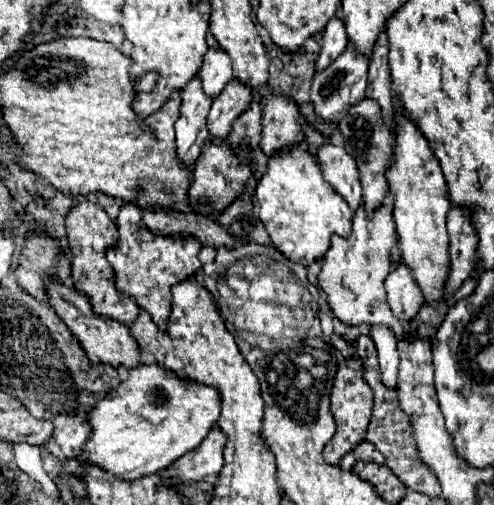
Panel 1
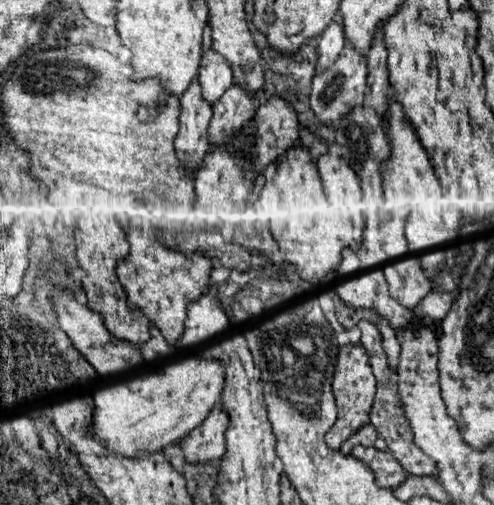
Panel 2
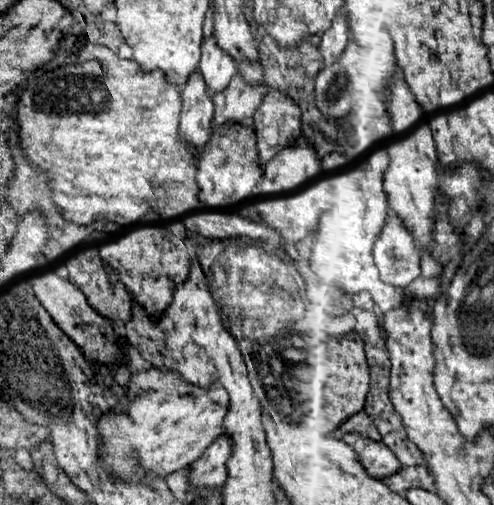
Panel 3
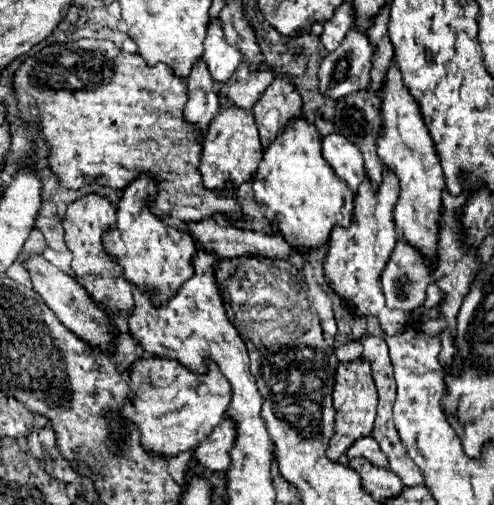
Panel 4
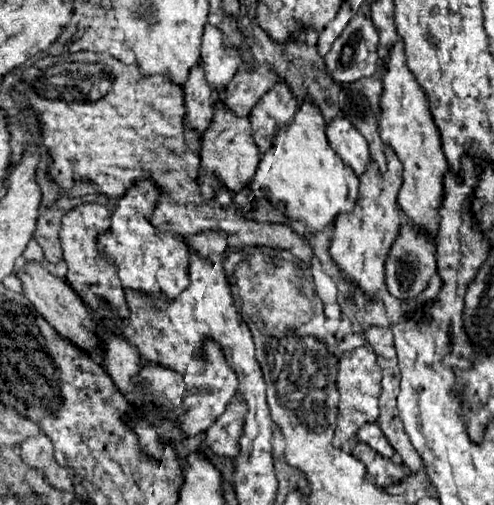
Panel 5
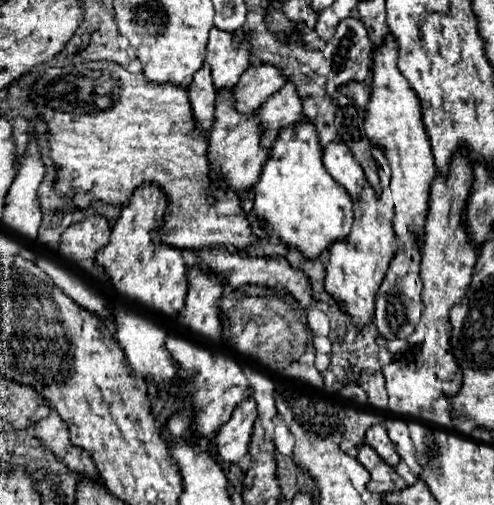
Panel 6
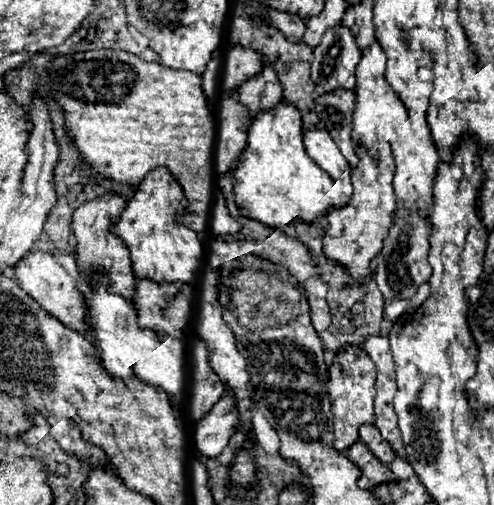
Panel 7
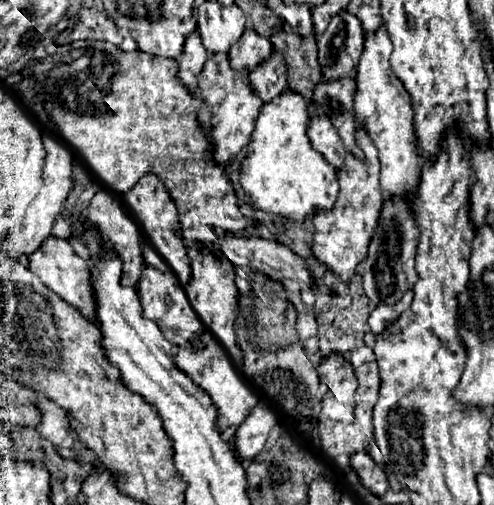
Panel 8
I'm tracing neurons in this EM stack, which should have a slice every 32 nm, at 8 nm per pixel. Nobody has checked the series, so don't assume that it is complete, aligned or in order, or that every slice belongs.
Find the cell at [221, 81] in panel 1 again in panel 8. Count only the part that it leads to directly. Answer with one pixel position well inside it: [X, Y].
[220, 28]

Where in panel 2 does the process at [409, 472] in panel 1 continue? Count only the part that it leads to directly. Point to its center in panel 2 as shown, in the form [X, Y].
[387, 416]

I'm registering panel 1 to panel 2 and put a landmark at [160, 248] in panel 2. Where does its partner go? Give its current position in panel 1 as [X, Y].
[148, 230]

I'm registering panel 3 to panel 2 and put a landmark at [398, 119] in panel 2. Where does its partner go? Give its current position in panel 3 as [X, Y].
[404, 104]

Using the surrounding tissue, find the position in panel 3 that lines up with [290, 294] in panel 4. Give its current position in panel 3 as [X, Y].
[279, 281]

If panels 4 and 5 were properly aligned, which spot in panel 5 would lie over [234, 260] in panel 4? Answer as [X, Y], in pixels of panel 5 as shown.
[238, 249]

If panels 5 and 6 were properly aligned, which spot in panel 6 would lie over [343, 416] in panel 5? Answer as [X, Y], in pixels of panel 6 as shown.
[350, 418]

